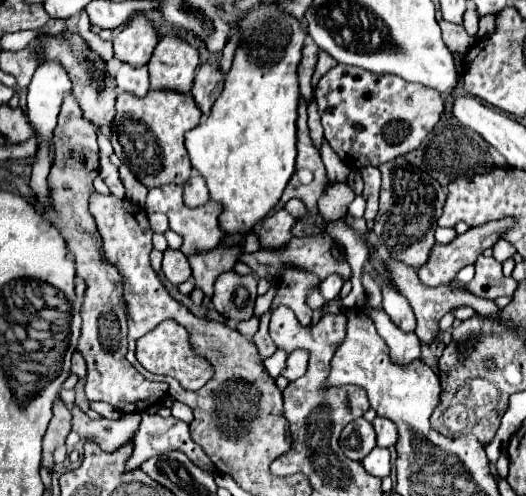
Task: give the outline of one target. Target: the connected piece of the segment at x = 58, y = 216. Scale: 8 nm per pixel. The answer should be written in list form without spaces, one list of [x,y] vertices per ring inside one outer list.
[[[72,94],[66,96],[66,100],[62,104],[62,112],[58,116],[58,126],[54,130],[54,150],[56,150],[56,158],[54,158],[52,170],[48,174],[48,186],[52,190],[54,212],[44,212],[42,208],[40,208],[40,212],[46,214],[46,218],[66,238],[68,250],[76,258],[76,272],[78,272],[78,276],[82,276],[86,280],[86,286],[88,286],[80,310],[82,325],[78,344],[78,352],[84,356],[84,360],[88,364],[86,396],[88,396],[88,400],[108,402],[108,404],[116,406],[116,410],[120,410],[120,412],[144,412],[146,410],[144,406],[156,404],[158,400],[163,400],[168,396],[168,385],[144,380],[144,376],[138,374],[138,370],[126,360],[128,326],[126,326],[126,304],[122,304],[122,278],[120,278],[118,268],[108,264],[106,258],[102,256],[102,242],[100,242],[102,238],[98,236],[98,230],[94,230],[94,218],[90,216],[90,212],[86,212],[86,200],[90,198],[90,192],[94,190],[92,182],[100,174],[100,148],[96,142],[96,126],[82,116],[82,108],[78,106],[78,102]]]

